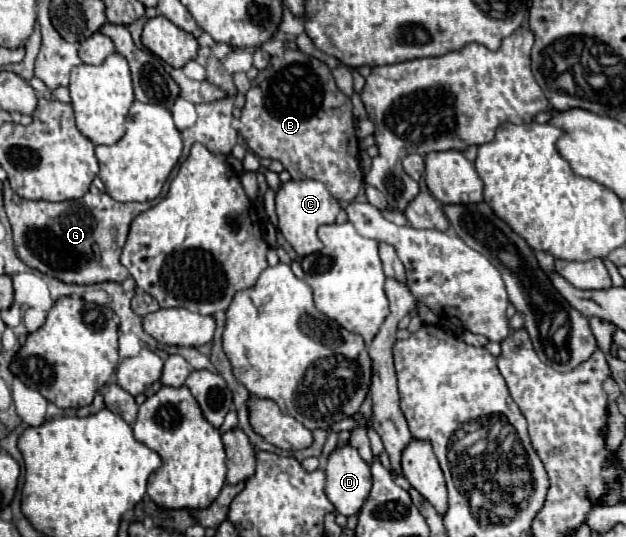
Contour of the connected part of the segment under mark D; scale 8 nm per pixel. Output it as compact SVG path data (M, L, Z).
M344 446L334 450L326 464L326 496L334 504L336 512L344 516L356 516L370 496L372 474L370 466L360 458L358 450Z

